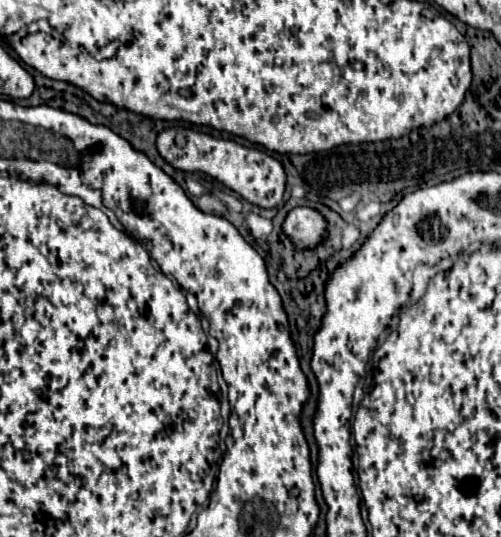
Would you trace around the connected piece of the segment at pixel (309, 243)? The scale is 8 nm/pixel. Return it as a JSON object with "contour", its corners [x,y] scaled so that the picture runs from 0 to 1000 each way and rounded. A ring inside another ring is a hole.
{"contour":[[[587,387],[567,410],[567,436],[591,454],[591,462],[627,462],[643,451],[651,413],[639,395],[623,387]]]}

